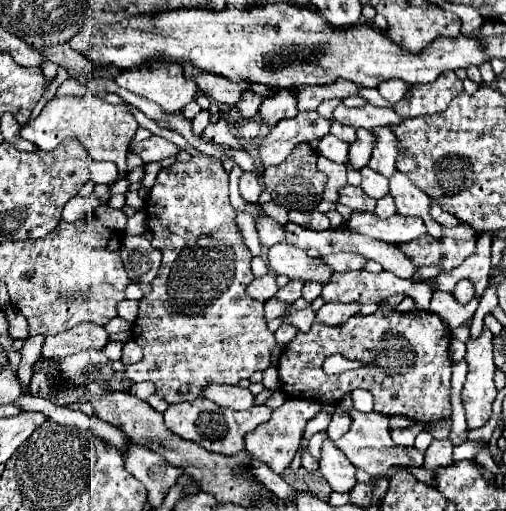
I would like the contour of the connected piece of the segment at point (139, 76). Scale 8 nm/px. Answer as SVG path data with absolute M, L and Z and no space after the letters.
M158 60L156 64L152 66L140 66L140 68L132 68L132 70L124 70L116 76L114 80L118 86L138 94L138 96L144 96L152 102L156 102L166 116L174 116L174 114L180 114L182 108L192 102L196 98L196 92L198 92L198 86L194 82L188 82L184 78L184 70L180 64L176 62L168 62L168 60Z

